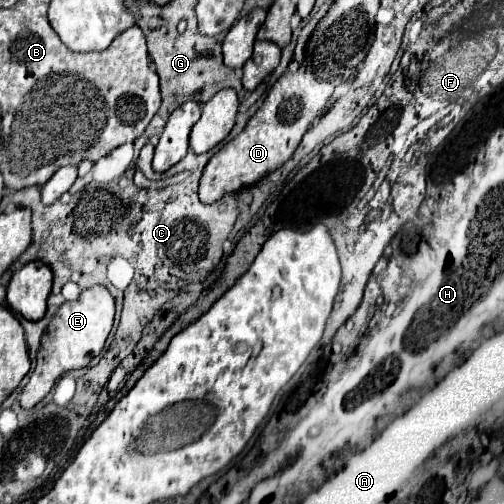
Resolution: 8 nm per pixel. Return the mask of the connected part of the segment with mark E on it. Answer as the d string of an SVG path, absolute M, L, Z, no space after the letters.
M95 285L89 289L83 289L79 299L65 301L57 313L53 315L51 323L47 325L41 347L37 353L37 365L35 371L29 377L29 383L23 387L19 395L19 403L23 409L33 409L57 383L57 379L71 371L81 369L91 363L93 357L97 357L105 345L105 339L113 327L113 315L115 315L115 301L111 293L103 285Z

